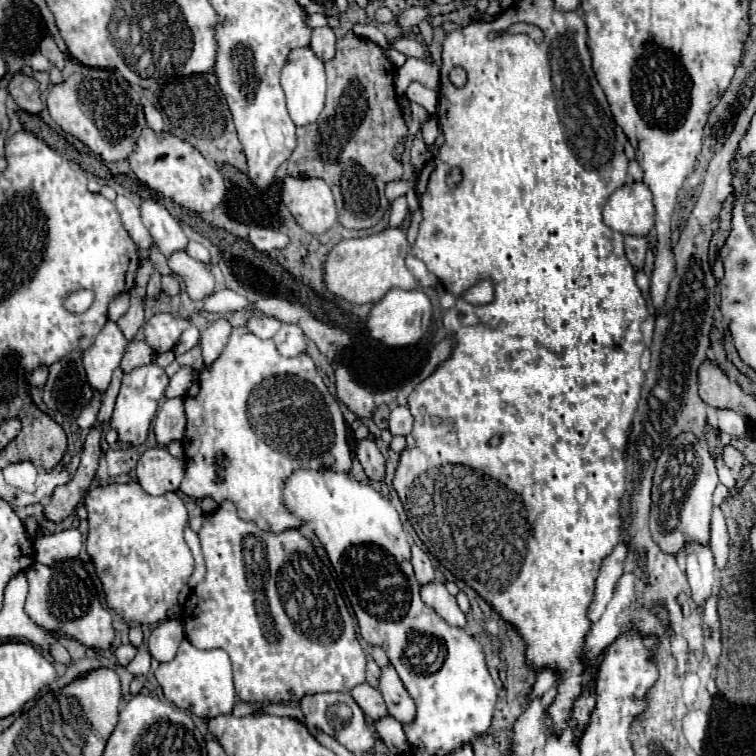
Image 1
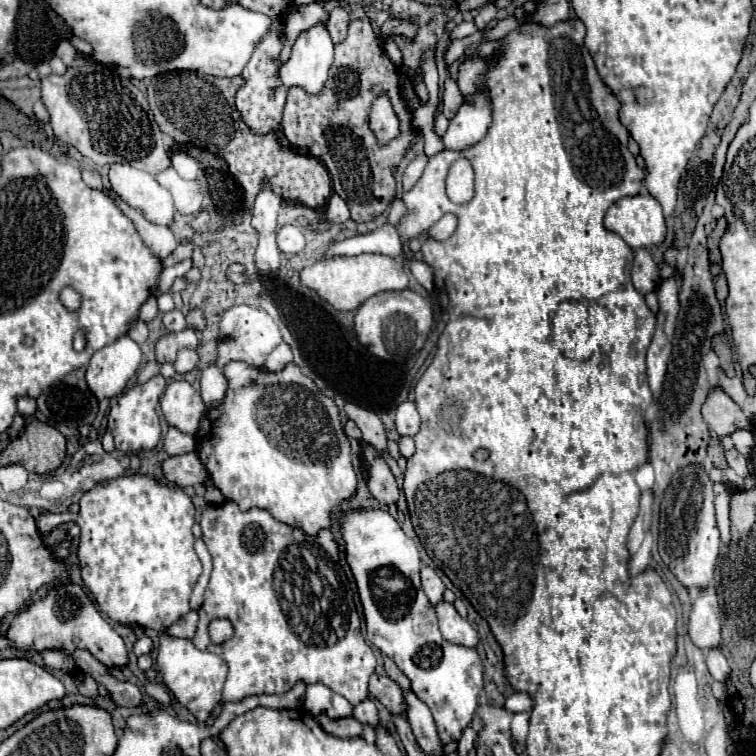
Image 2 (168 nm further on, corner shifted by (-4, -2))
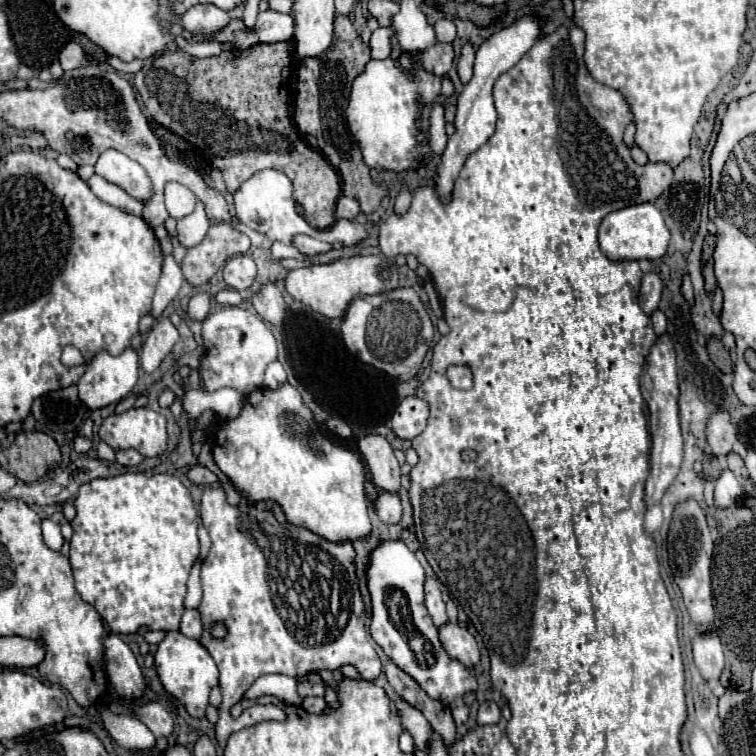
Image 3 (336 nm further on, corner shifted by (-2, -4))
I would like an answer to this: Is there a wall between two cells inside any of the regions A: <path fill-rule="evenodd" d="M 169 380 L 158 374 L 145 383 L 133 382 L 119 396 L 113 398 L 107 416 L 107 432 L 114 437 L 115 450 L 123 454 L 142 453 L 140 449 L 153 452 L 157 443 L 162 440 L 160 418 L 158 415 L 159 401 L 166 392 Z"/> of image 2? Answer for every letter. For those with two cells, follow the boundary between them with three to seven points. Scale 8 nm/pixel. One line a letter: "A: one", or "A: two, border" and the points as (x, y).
A: one

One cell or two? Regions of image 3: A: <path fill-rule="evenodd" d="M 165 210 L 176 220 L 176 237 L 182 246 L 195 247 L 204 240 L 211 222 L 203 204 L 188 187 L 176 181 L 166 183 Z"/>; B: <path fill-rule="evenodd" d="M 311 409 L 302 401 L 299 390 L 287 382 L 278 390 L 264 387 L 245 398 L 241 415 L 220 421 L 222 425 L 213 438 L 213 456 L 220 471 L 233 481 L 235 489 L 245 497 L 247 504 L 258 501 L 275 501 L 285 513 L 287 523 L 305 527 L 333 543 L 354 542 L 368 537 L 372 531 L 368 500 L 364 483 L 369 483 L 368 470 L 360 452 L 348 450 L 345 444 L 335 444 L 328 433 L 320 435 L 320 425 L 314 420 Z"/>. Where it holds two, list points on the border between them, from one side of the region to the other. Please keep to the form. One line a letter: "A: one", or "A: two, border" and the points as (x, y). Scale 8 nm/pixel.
A: two, border (198, 201), (191, 212), (176, 220)
B: one

